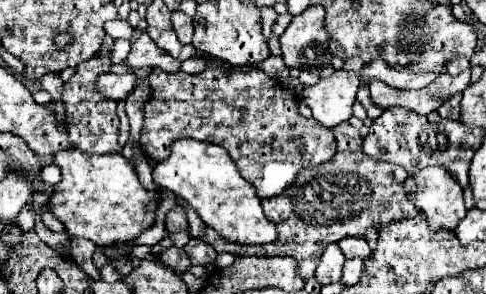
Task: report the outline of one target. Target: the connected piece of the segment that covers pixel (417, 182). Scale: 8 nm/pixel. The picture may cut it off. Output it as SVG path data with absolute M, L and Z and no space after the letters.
M427 166L427 168L419 170L417 174L409 174L405 184L403 184L403 190L407 192L409 198L413 198L413 204L427 214L431 226L435 226L435 228L447 226L449 230L455 230L459 220L463 220L465 214L467 214L467 208L465 208L465 202L463 202L463 188L441 166Z

